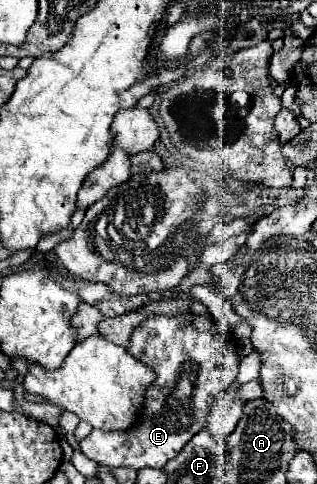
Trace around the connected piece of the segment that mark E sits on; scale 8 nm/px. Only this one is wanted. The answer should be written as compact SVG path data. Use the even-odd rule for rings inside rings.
M151 314L145 318L131 334L131 342L127 346L127 352L141 360L143 364L151 366L157 372L157 380L149 386L145 392L145 406L141 410L139 422L125 432L105 432L105 430L93 430L85 440L79 442L85 456L95 460L97 464L115 468L115 466L127 466L127 468L163 468L171 458L179 454L179 450L207 424L207 412L215 396L229 388L231 382L237 378L239 362L237 362L237 346L235 342L215 324L209 316L199 314Z

